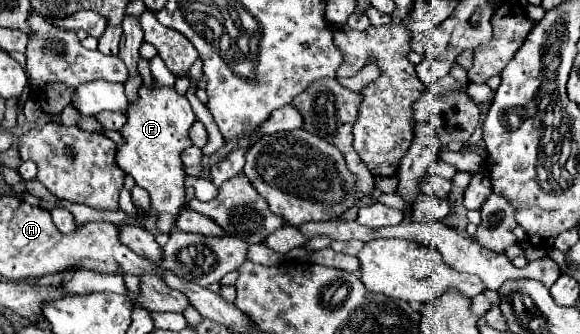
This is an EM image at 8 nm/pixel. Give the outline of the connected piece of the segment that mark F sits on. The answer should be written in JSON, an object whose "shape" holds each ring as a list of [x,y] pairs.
{"shape":[[[143,84],[137,92],[137,100],[131,100],[125,116],[127,122],[119,130],[123,144],[117,148],[115,160],[125,174],[129,174],[137,186],[151,194],[151,208],[159,214],[157,226],[161,232],[171,232],[175,228],[175,216],[185,206],[185,174],[183,162],[179,160],[183,148],[191,146],[189,128],[197,120],[189,100],[167,86],[147,86]]]}

